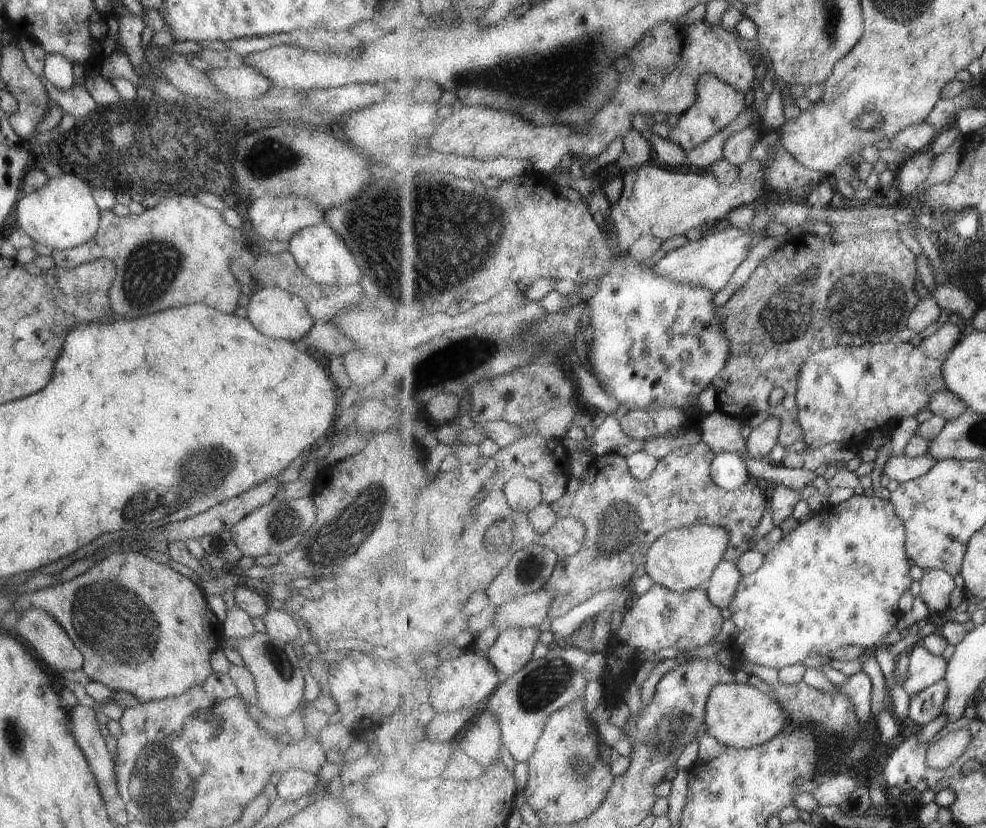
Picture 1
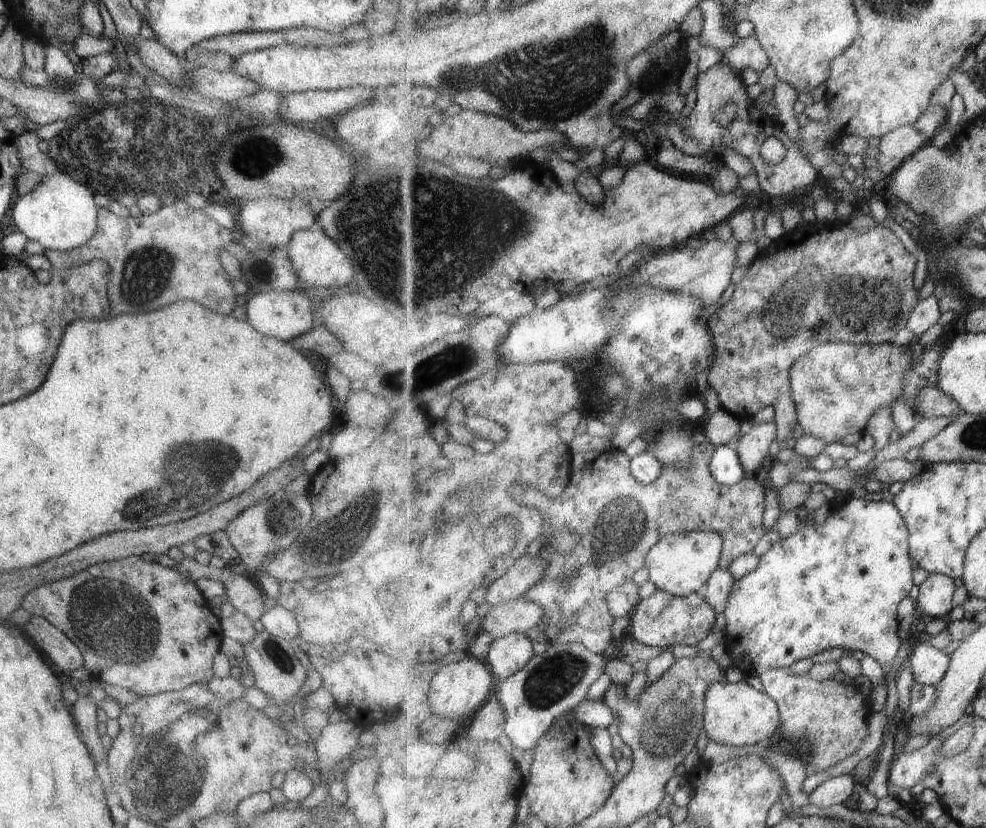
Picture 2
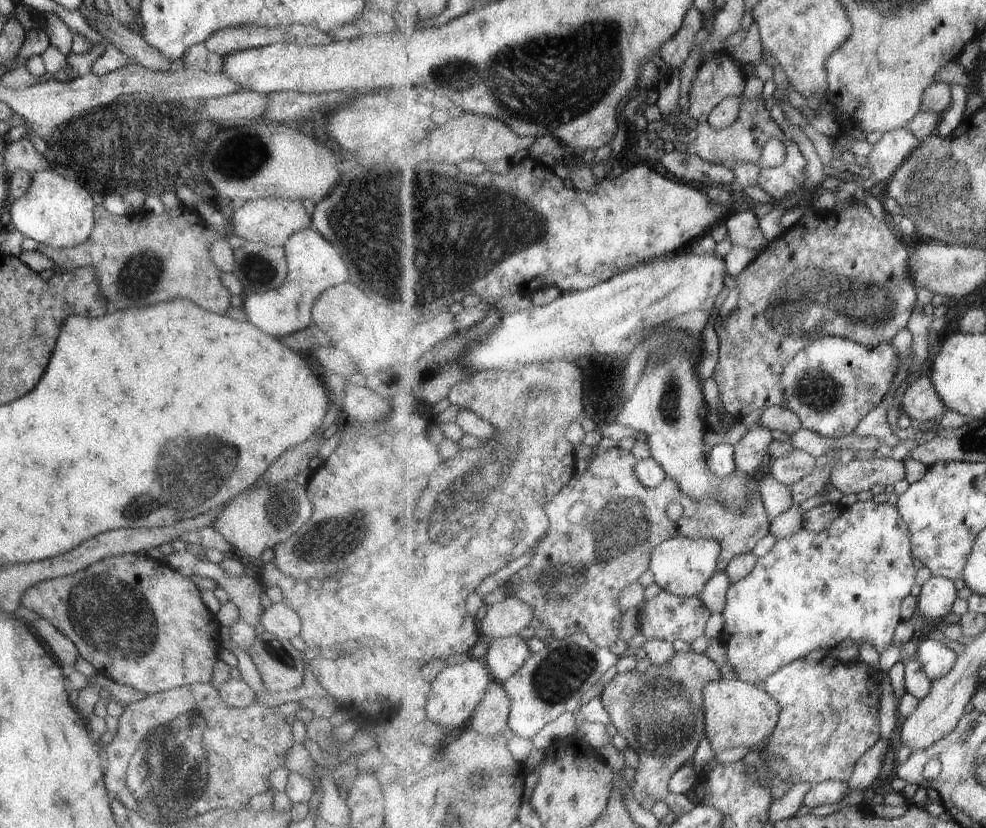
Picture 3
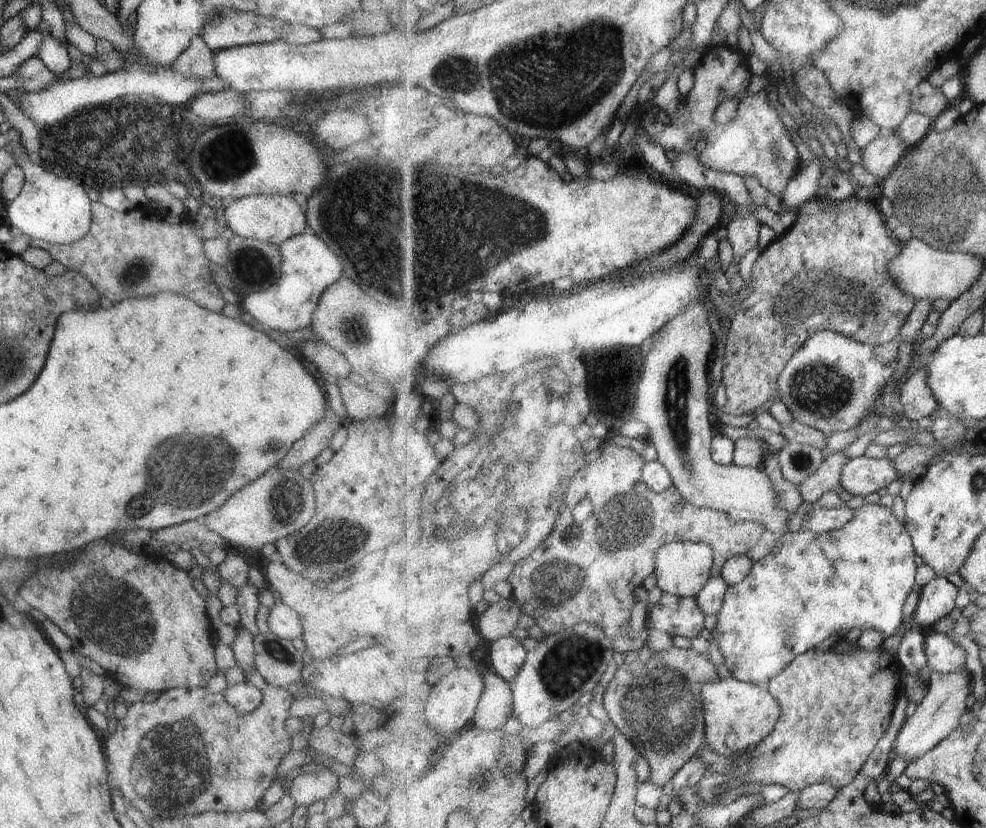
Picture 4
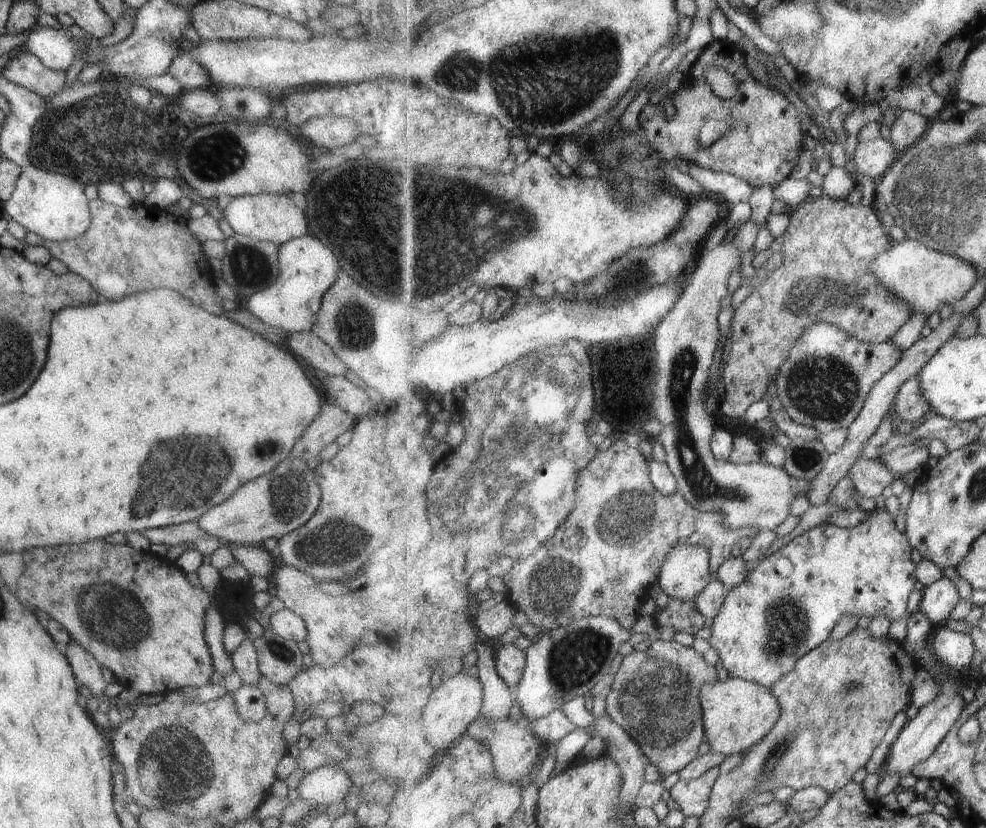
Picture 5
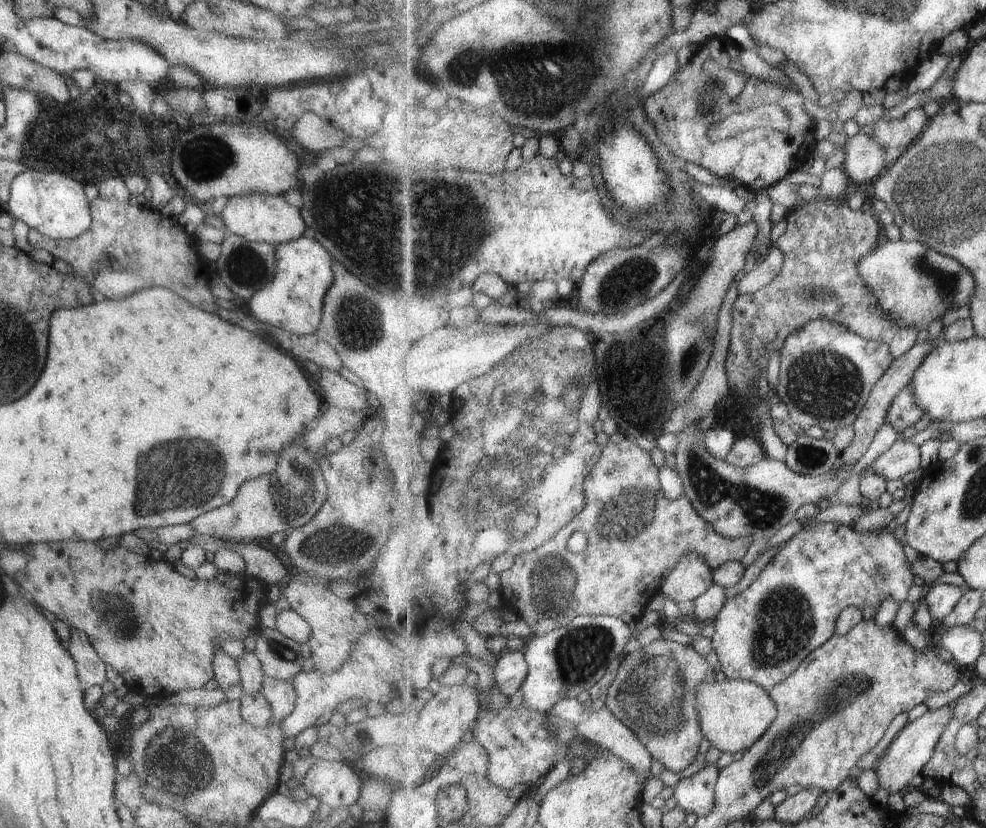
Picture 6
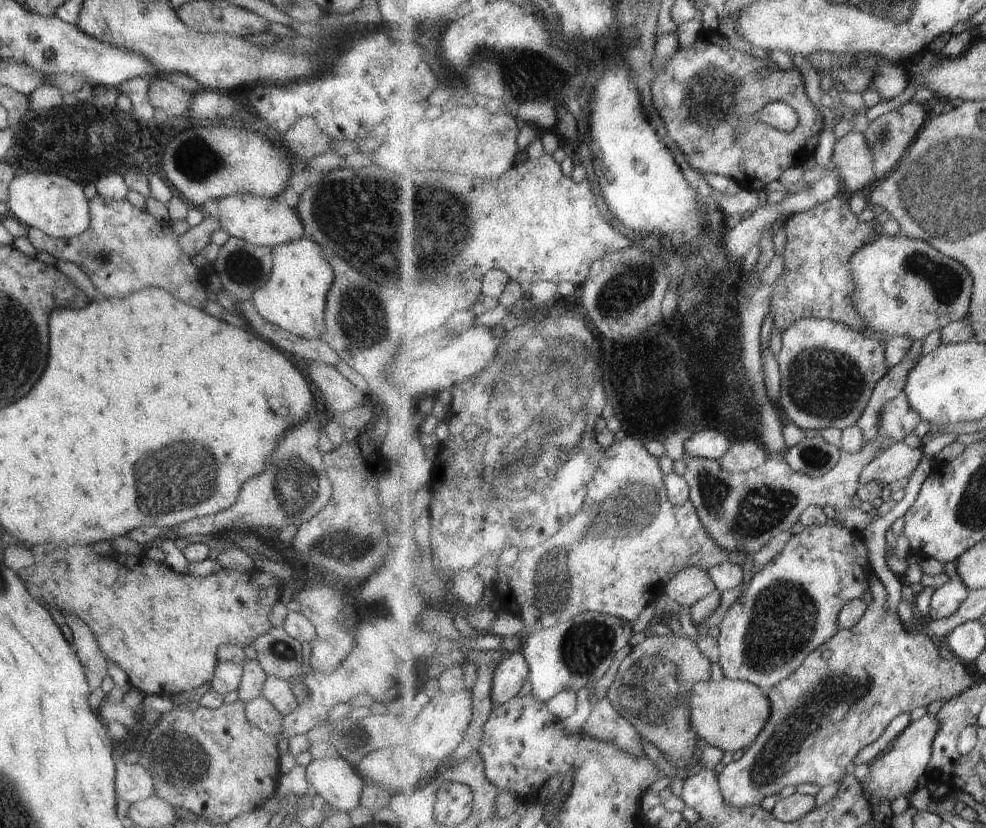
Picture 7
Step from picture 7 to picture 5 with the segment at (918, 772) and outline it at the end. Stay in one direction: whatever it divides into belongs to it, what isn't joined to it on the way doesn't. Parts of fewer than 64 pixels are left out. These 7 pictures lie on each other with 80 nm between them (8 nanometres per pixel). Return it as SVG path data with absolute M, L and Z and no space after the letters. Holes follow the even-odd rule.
M958 674L946 675L943 679L940 678L938 683L941 686L941 690L935 700L922 707L917 716L909 721L901 731L901 734L899 734L899 738L892 746L891 754L885 764L882 775L886 776L897 772L901 777L912 774L920 762L927 761L929 757L936 753L937 747L945 740L953 725L957 724L966 705L965 700L961 698L961 694L957 691L957 686L955 686L955 684L963 686L959 683Z

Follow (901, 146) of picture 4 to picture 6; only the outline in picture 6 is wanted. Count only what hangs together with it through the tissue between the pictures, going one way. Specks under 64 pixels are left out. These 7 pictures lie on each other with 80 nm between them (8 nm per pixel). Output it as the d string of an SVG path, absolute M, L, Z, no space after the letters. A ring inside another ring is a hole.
M858 133L844 144L843 170L854 185L873 183L888 168L885 146L871 135Z

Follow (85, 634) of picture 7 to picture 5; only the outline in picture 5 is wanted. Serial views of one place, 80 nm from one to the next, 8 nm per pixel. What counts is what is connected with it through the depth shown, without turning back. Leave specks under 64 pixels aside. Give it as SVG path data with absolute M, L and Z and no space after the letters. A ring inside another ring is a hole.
M69 641L66 644L65 656L69 660L69 666L73 668L73 676L79 684L83 684L91 690L93 697L104 697L104 690L107 686L102 675L102 667L79 643Z

